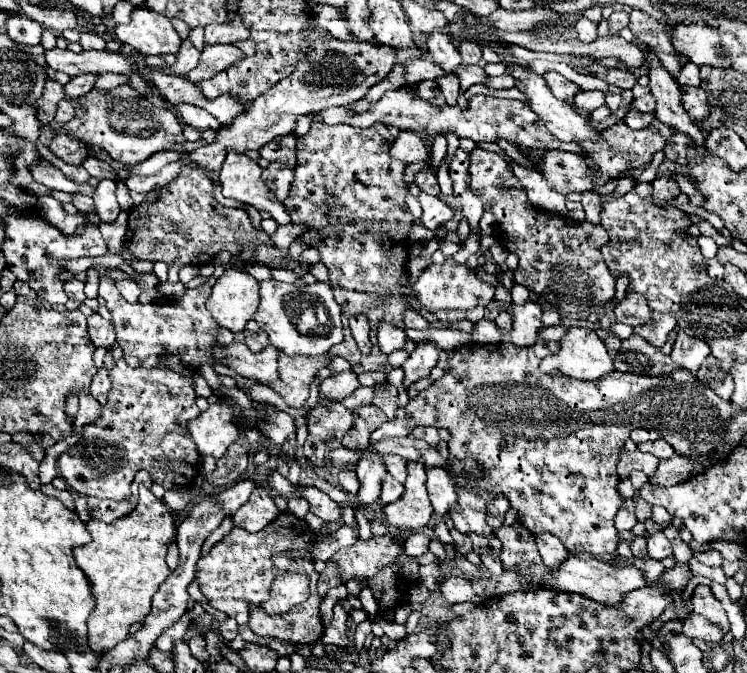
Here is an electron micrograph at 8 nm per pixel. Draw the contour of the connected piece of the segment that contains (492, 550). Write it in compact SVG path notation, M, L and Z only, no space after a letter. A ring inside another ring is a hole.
M470 534L470 538L474 544L474 550L482 558L482 564L490 570L492 576L500 576L504 572L502 564L500 564L500 550L502 550L500 540L498 538L484 538L478 534Z

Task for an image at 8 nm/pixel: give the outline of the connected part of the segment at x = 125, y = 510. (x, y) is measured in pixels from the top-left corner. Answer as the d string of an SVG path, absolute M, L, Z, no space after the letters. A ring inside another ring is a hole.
M132 482L132 494L128 500L98 500L98 498L86 498L88 500L88 508L92 518L100 518L104 522L112 522L118 520L120 516L126 516L134 510L134 506L138 504L138 484L140 482Z

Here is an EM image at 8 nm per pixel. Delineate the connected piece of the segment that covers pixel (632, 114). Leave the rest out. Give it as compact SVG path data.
M634 106L628 108L626 116L624 116L624 122L632 128L632 130L638 130L638 128L646 128L650 122L654 120L654 114L648 114L648 112L640 112L636 110Z

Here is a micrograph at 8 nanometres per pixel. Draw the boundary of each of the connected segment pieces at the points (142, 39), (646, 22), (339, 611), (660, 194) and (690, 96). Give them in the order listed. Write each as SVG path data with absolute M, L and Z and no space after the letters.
M144 6L134 8L130 24L120 24L114 32L122 44L130 44L142 56L178 54L180 50L180 36L170 20Z
M632 10L630 12L630 30L634 34L634 38L640 42L640 44L648 44L648 46L654 46L654 50L658 50L658 58L662 58L662 64L666 66L666 70L678 78L680 74L680 60L678 56L674 54L674 48L670 44L670 38L666 38L666 30L664 30L664 24L654 20L652 16L648 16L646 12L642 10Z
M336 602L336 606L334 606L334 618L332 618L330 626L324 630L320 642L322 644L336 644L340 648L350 646L348 638L346 638L346 620L348 620L348 612L342 608L340 602Z
M660 176L652 182L654 186L654 200L656 202L672 202L678 194L680 194L680 188L676 186L674 180L670 180L668 176Z
M684 86L680 92L682 92L684 110L690 114L692 122L700 124L710 112L710 104L706 100L706 92L702 88L694 88L694 86Z

